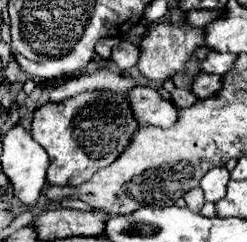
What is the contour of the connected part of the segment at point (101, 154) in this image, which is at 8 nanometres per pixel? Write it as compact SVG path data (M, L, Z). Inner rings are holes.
M87 90L57 104L49 102L41 106L39 110L35 110L33 124L31 124L31 136L47 150L51 160L47 168L47 182L55 186L79 186L91 180L91 176L97 170L113 164L125 152L125 148L131 144L137 130L139 130L139 122L133 116L127 96L111 92L111 90Z

